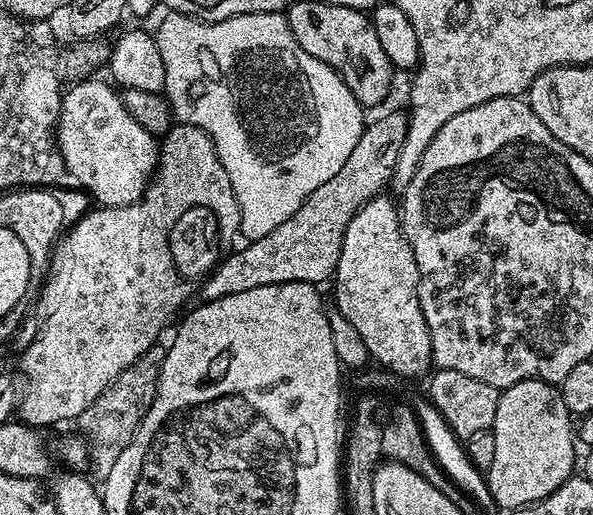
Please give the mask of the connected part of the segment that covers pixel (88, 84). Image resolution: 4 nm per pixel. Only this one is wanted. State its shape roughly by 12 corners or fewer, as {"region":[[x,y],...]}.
{"region":[[107,80],[63,94],[54,144],[97,206],[133,205],[157,138]]}

